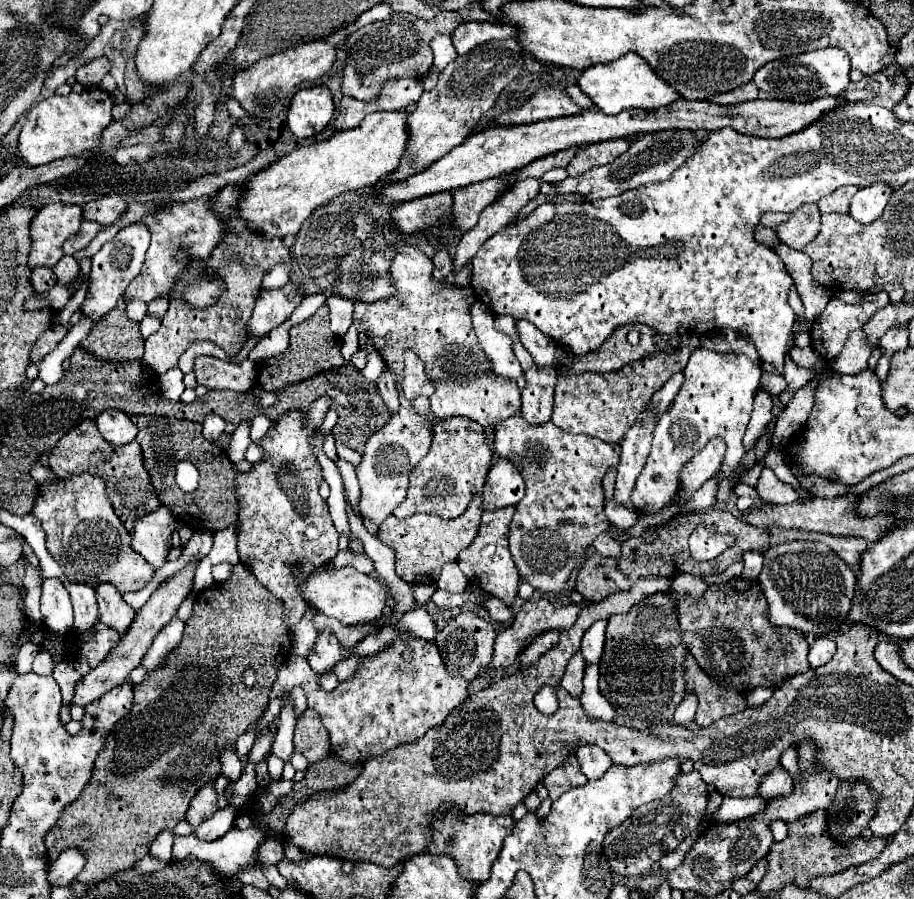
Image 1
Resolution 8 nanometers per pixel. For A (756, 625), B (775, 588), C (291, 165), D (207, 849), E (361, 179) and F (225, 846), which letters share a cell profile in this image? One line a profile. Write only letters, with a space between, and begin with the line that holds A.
A
B
C E
D F

